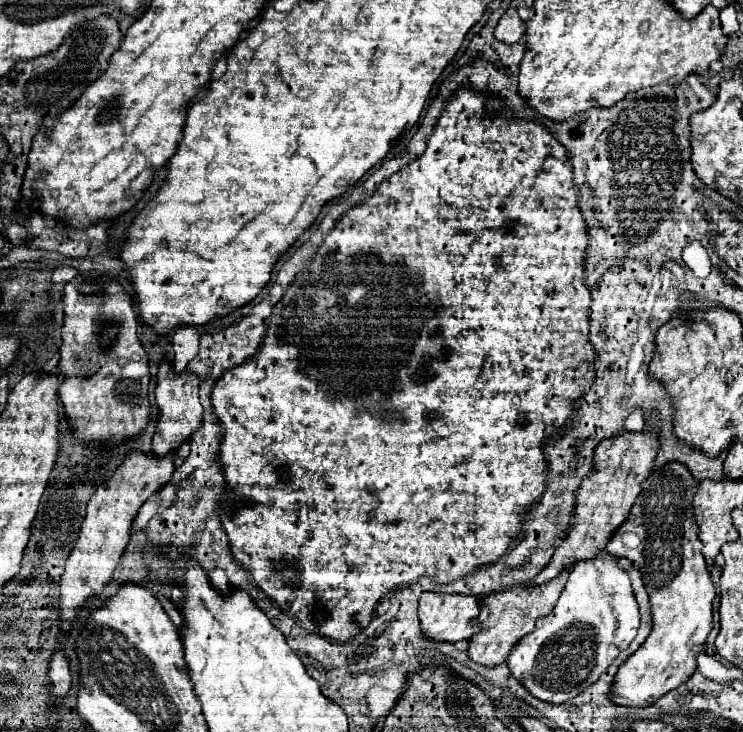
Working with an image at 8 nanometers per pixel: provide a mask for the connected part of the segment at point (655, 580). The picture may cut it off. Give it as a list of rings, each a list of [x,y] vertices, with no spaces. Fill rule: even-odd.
[[[666,463],[654,469],[642,483],[630,519],[614,531],[608,553],[626,557],[642,575],[652,605],[652,631],[642,647],[618,669],[610,699],[616,705],[646,707],[660,695],[682,685],[696,669],[696,657],[712,631],[712,603],[716,597],[708,565],[700,553],[698,525],[694,523],[692,499],[698,481],[682,463]]]

